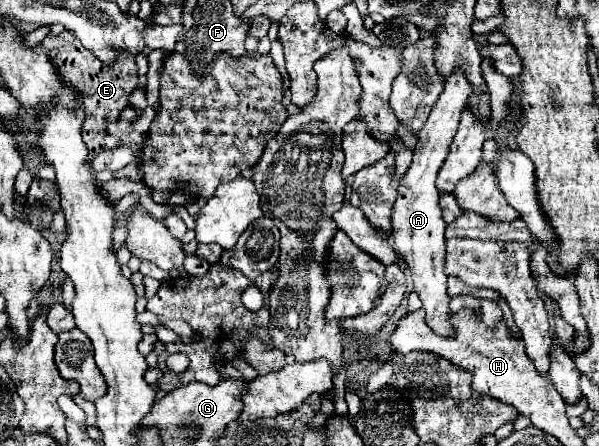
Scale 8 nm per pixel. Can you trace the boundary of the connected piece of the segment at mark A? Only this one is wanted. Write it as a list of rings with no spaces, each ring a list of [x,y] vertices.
[[[456,69],[450,75],[450,79],[446,81],[444,91],[438,97],[436,105],[432,107],[426,125],[418,133],[418,143],[414,147],[414,161],[398,187],[398,199],[394,203],[394,215],[392,215],[392,237],[394,237],[398,253],[406,261],[406,267],[412,275],[414,291],[418,293],[420,301],[424,303],[426,323],[430,325],[430,329],[434,329],[434,333],[438,333],[442,337],[454,335],[454,327],[448,321],[452,311],[448,307],[448,301],[450,301],[450,297],[446,295],[446,279],[448,277],[444,273],[444,249],[446,249],[444,227],[446,227],[446,223],[444,223],[442,211],[438,207],[440,193],[436,189],[436,175],[448,155],[454,133],[458,129],[460,115],[464,111],[464,105],[466,105],[466,99],[470,93],[472,93],[470,83],[466,81],[464,73],[460,69]]]

